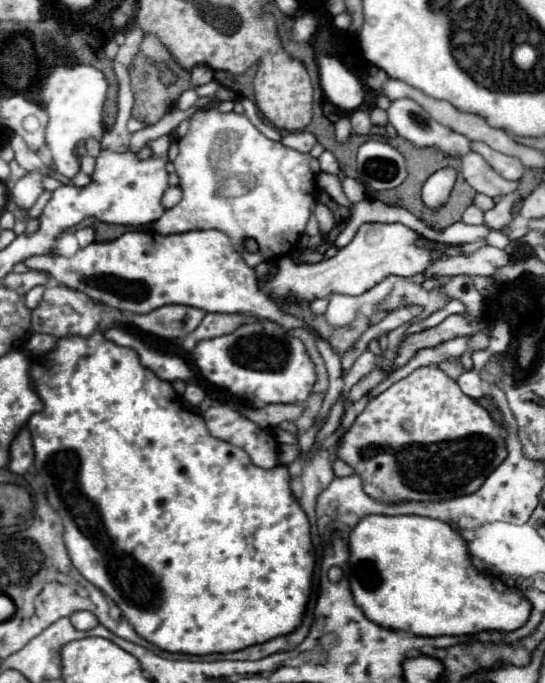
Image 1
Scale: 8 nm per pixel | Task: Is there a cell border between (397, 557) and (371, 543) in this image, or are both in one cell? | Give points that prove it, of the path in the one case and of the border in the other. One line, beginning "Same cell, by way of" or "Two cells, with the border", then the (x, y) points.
Same cell, by way of (380, 551)

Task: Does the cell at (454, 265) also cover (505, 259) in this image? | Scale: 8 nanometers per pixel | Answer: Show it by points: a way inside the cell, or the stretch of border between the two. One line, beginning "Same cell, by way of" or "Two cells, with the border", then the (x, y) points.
Same cell, by way of (481, 258)

